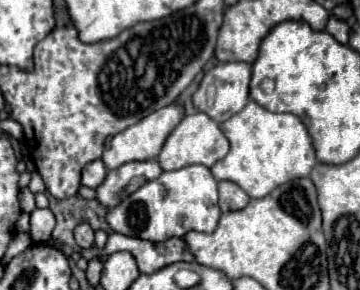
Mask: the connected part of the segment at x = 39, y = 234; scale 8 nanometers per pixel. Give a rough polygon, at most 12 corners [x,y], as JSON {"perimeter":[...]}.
{"perimeter":[[34,209],[30,235],[48,243],[56,219],[50,209]]}

